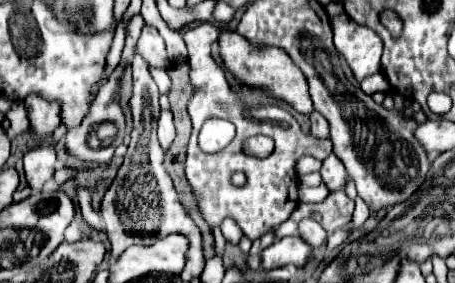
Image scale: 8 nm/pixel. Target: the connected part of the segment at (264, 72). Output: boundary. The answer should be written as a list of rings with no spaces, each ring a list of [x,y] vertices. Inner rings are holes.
[[[221,31],[219,37],[219,47],[221,47],[221,57],[225,67],[237,77],[241,79],[249,89],[263,89],[287,103],[291,103],[299,113],[311,113],[313,111],[313,103],[309,99],[307,93],[307,83],[305,83],[305,75],[299,71],[299,67],[295,67],[293,59],[277,47],[251,47],[251,43],[247,43],[247,39],[243,39],[241,35],[233,33],[233,31]]]

